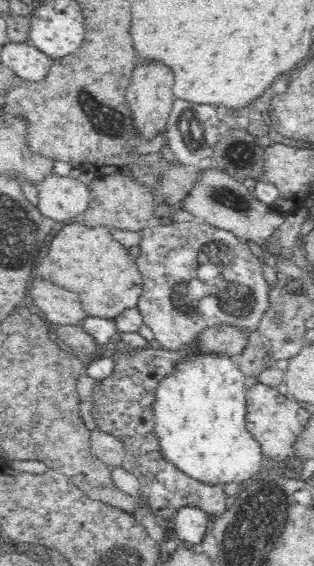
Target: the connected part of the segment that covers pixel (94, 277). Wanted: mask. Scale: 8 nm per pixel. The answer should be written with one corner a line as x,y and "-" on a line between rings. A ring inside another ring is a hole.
80,219
58,225
47,256
36,263
34,277
50,281
81,296
81,303
91,317
116,319
123,310
138,307
143,280
127,248
123,248
107,226
89,227

